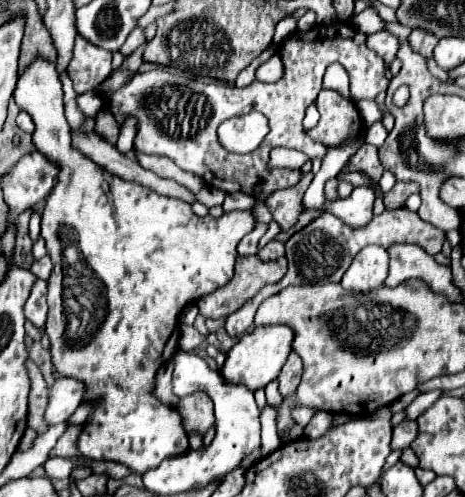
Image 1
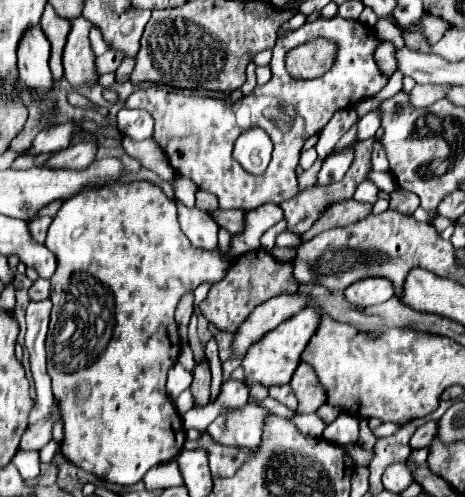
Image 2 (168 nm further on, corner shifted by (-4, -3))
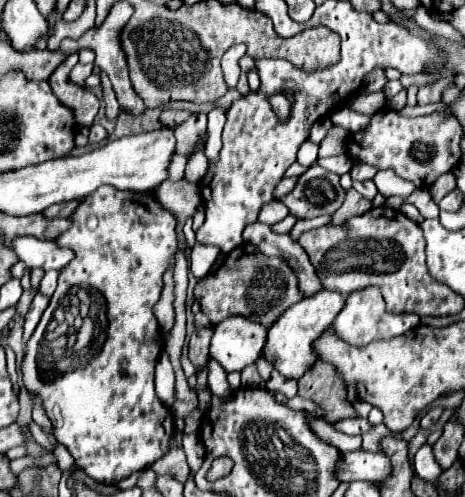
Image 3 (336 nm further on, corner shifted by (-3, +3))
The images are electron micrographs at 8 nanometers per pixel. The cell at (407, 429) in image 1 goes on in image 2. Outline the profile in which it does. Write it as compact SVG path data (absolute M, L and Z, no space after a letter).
M429 420L427 424L423 424L421 428L415 430L413 438L411 438L411 448L423 448L427 444L431 444L431 440L437 436L437 422Z

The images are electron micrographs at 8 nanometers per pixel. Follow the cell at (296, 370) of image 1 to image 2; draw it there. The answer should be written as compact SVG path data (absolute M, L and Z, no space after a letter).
M305 362L299 364L299 368L291 380L291 386L293 386L295 396L299 400L299 408L297 408L299 414L317 412L317 408L327 402L325 388L319 384L315 370Z

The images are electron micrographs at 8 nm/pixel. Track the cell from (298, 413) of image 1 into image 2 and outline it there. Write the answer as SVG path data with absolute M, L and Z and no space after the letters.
M323 404L319 410L317 410L317 416L321 416L327 424L331 424L337 416L341 414L347 414L345 408L339 408L339 406L331 406L331 404Z

